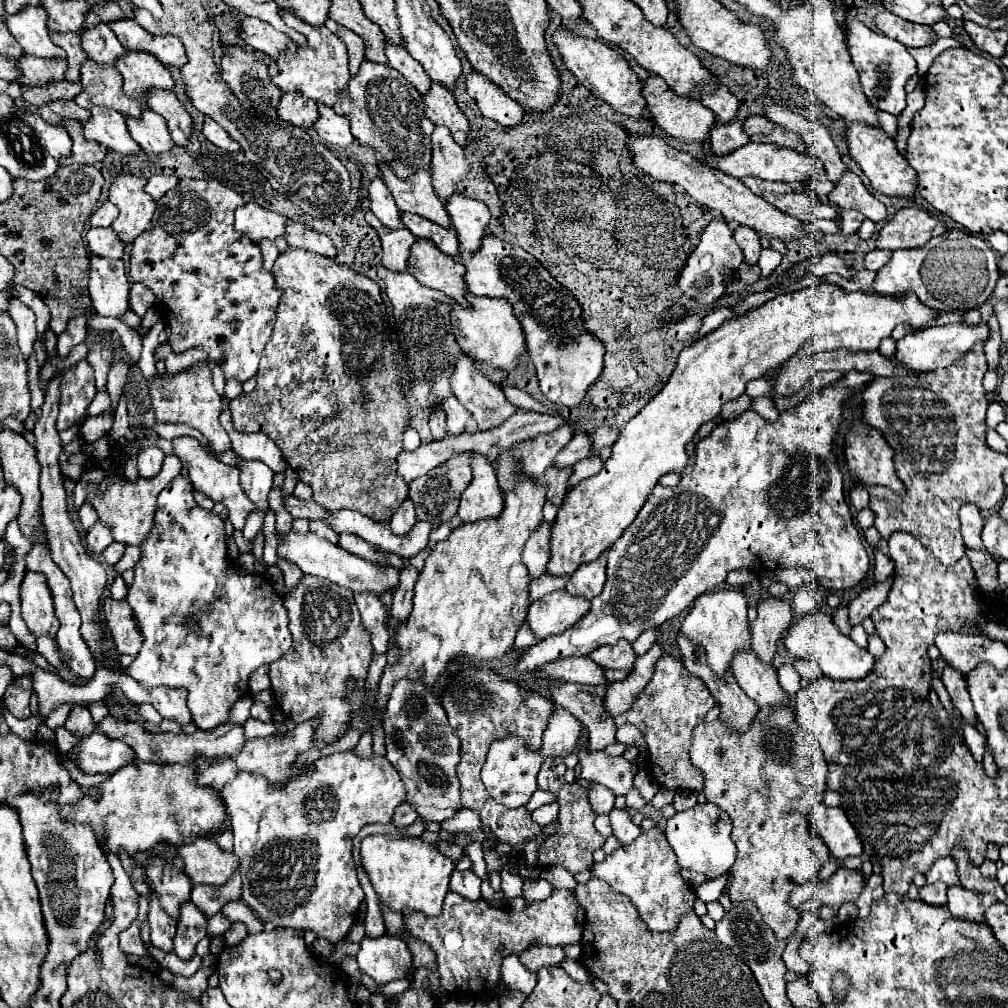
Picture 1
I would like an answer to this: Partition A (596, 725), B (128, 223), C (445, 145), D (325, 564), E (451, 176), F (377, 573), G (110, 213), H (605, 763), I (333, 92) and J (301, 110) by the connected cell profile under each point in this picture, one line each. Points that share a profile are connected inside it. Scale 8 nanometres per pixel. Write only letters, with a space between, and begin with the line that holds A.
A
B
C E
D F
G
H
I
J

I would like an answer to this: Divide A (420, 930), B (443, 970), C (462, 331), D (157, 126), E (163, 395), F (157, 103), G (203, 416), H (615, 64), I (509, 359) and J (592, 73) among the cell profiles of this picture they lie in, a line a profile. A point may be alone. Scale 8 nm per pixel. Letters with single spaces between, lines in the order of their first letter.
A B
C I
D
E G
F
H J

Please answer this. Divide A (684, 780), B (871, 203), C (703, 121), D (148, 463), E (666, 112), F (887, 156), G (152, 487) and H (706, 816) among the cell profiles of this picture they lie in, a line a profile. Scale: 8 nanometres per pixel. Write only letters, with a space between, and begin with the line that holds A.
A
B
C E
D
F
G
H

